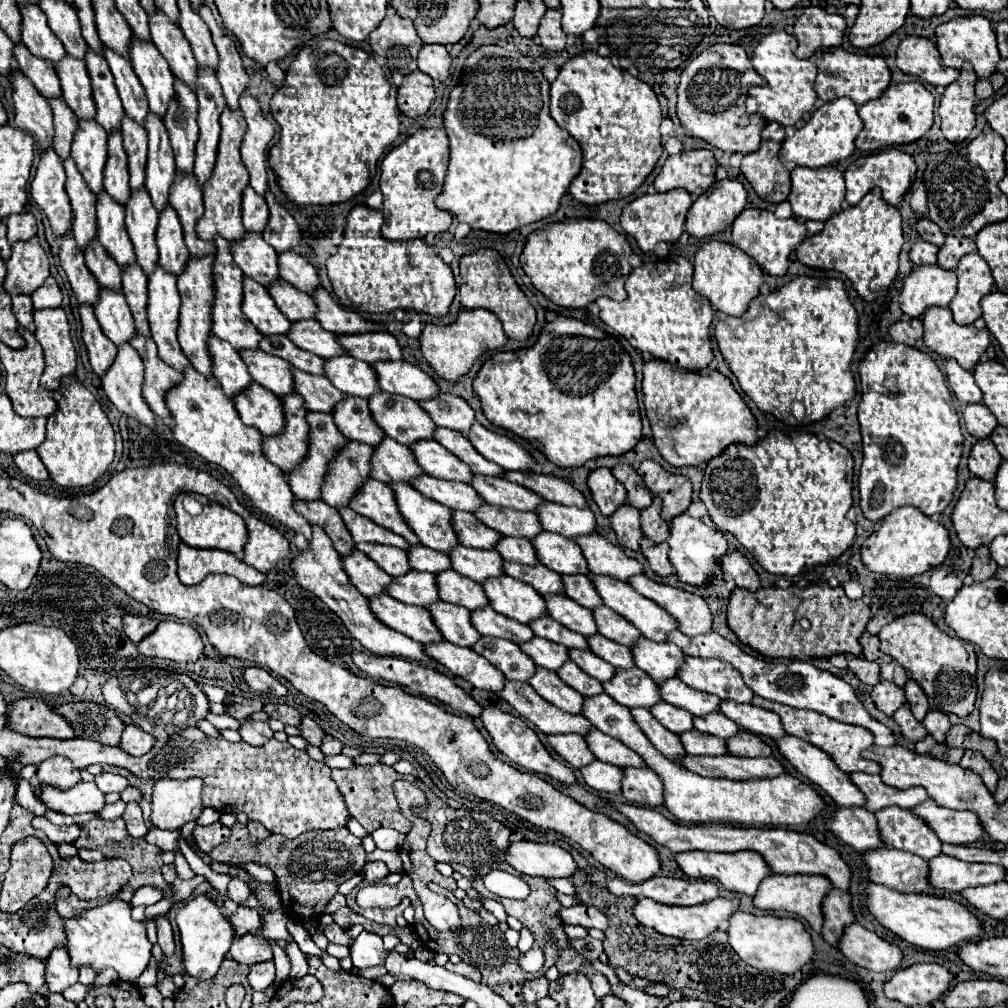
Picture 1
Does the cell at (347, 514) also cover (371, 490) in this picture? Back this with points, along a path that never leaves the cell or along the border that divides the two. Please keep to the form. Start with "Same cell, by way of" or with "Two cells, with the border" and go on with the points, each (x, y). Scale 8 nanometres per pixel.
Two cells, with the border (350, 507), (357, 514), (361, 514), (361, 516), (373, 520), (375, 524), (383, 526), (388, 531), (402, 536), (408, 542), (408, 545)

